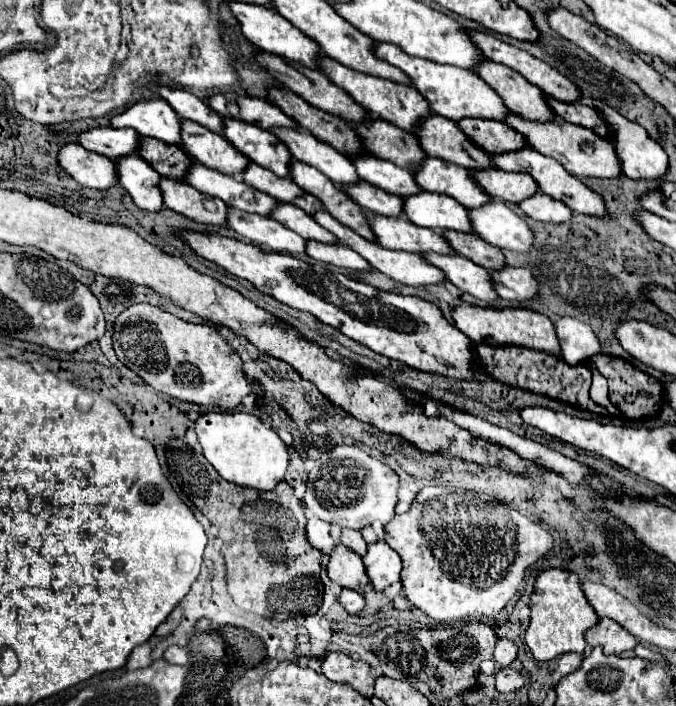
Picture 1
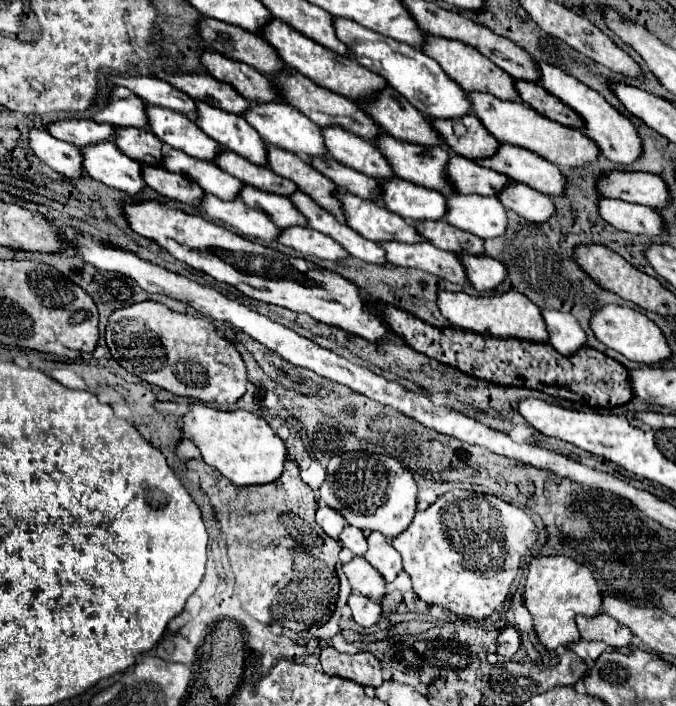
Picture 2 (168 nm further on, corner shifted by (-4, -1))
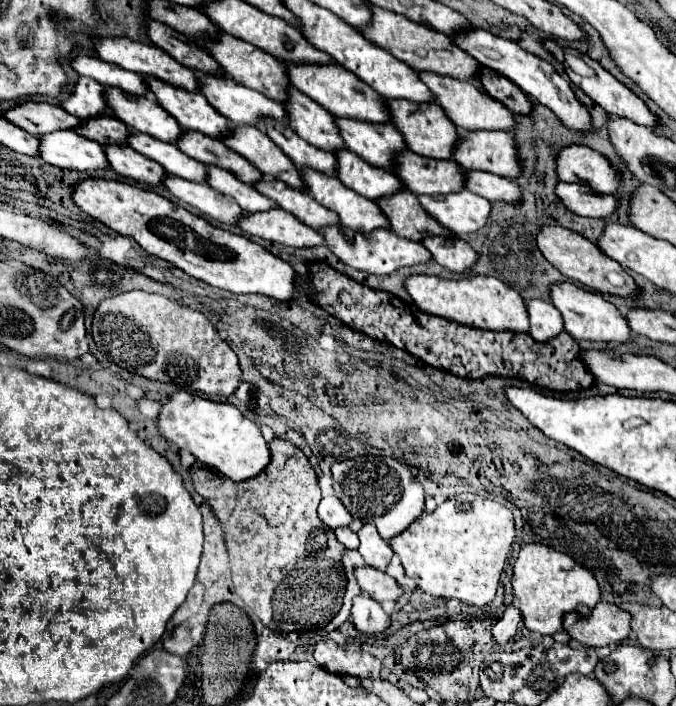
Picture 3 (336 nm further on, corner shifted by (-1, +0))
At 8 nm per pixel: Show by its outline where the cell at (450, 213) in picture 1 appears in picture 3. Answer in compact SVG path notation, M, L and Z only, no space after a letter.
M339 151L337 155L337 177L359 195L377 201L383 197L391 197L399 191L407 191L403 181L397 175L387 175L387 171L379 171L379 167L371 167L365 159L351 151Z

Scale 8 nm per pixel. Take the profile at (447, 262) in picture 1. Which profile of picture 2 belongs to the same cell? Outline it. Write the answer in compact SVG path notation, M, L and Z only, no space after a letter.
M380 242L380 246L386 252L386 262L390 266L402 266L402 268L418 268L430 274L436 274L444 280L456 282L456 284L468 284L466 272L458 260L456 254L434 248L428 242L418 244L402 244L402 242Z

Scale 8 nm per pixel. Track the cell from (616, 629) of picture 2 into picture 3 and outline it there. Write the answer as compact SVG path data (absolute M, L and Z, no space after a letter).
M599 601L593 609L579 605L577 611L567 613L565 631L585 647L615 647L629 637L629 619L629 613L617 605Z

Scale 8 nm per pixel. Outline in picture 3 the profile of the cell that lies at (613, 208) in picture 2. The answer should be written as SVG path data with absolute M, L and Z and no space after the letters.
M559 183L557 195L569 211L581 217L607 219L619 207L619 201L613 195L591 191L591 187L575 187L569 183Z

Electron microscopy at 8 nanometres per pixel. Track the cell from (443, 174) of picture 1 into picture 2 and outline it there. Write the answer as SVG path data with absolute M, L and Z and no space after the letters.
M388 134L376 136L370 142L372 142L372 146L376 146L382 152L382 156L386 156L386 162L390 164L390 170L394 170L394 176L398 176L402 180L410 180L412 184L418 184L418 186L426 186L426 188L438 190L444 196L454 194L454 190L450 188L450 182L446 180L446 174L444 174L446 162L450 158L446 148L442 148L442 146L438 146L438 148L424 148L422 144L410 144L406 140L398 140L398 138L388 136Z

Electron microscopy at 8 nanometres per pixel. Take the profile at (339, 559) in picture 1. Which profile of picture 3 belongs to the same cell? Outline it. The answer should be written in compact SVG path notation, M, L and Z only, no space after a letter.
M363 565L355 569L355 579L361 591L371 595L375 601L397 601L401 597L401 587L383 571L375 571Z

